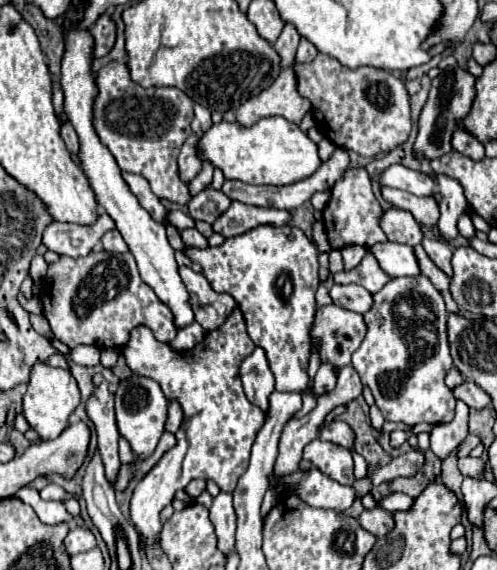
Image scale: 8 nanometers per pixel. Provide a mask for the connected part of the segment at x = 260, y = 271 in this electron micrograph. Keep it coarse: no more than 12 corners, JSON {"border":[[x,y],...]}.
{"border":[[259,225],[183,253],[231,293],[277,391],[305,391],[315,245]]}

